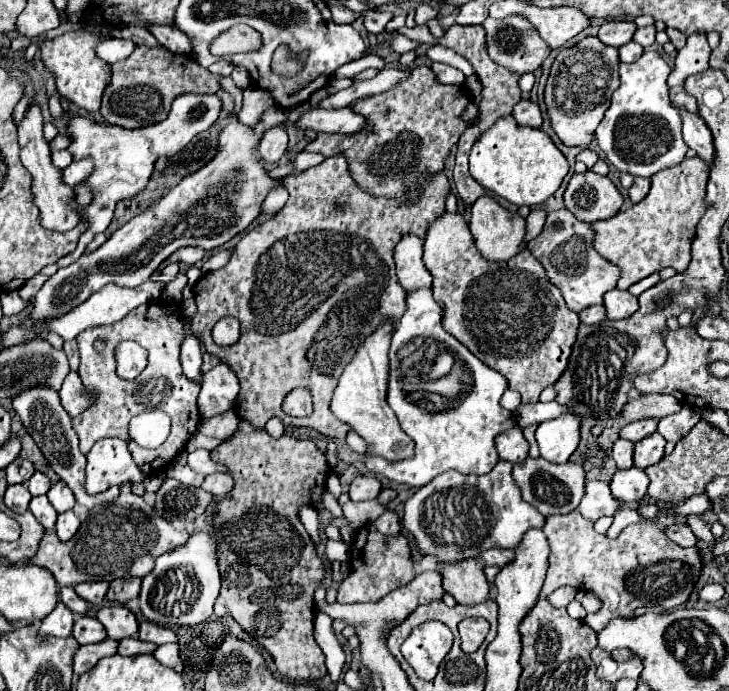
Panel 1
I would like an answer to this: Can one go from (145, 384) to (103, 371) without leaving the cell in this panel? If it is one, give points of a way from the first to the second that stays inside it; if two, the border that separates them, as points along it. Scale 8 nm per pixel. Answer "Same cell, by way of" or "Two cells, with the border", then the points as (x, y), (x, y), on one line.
Same cell, by way of (124, 384)

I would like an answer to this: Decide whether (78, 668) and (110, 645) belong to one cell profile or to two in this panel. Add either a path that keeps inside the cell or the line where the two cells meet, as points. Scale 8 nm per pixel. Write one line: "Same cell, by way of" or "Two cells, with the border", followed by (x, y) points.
Same cell, by way of (90, 649)

